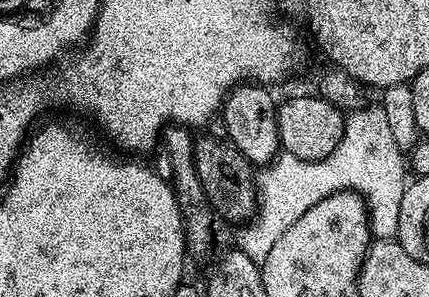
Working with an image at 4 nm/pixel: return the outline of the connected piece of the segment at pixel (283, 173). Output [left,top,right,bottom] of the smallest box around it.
[233,106,407,264]

